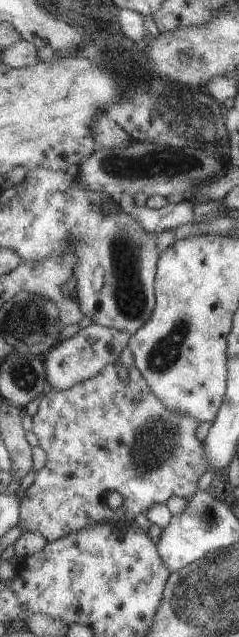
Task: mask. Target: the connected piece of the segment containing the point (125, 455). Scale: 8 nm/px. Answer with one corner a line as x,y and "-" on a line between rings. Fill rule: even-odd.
106,364
96,375
68,389
47,389
41,394
38,410
31,417
31,431
37,437
46,460
19,498
17,526
23,532
40,532
47,542
54,541
92,524
132,521
139,513
146,513
154,503
166,502
170,495
189,498
197,491
198,478
209,469
204,445
194,436
197,419
168,409
151,392
140,370
134,365
127,374
126,383
122,383
116,375
114,364
-
110,491
121,495
120,506
108,508
105,499

